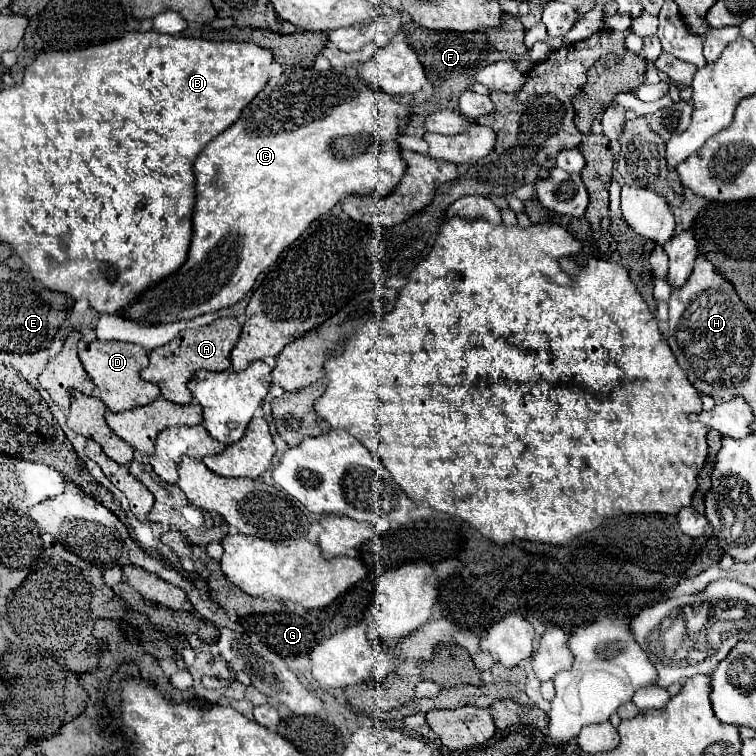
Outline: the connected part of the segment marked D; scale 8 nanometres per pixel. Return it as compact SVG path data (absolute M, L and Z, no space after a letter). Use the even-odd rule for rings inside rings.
M93 340L85 344L85 348L79 352L79 360L87 370L89 378L93 380L93 384L99 388L101 402L111 412L144 406L154 402L160 396L160 390L155 384L145 382L139 376L139 372L147 366L147 352L137 344L119 342L119 340L107 340L107 342Z

